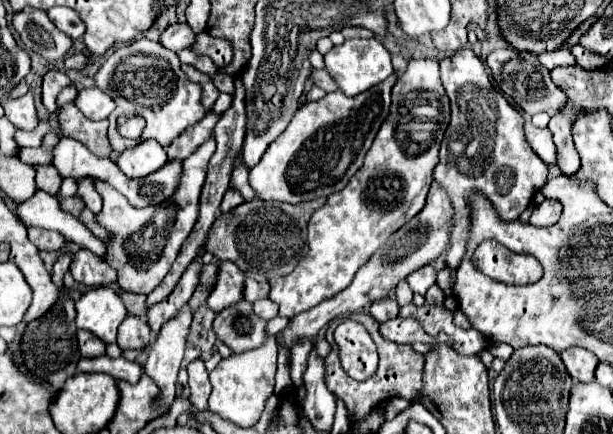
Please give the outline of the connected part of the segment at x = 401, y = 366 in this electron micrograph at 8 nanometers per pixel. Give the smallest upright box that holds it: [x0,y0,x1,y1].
[326,313,424,417]

